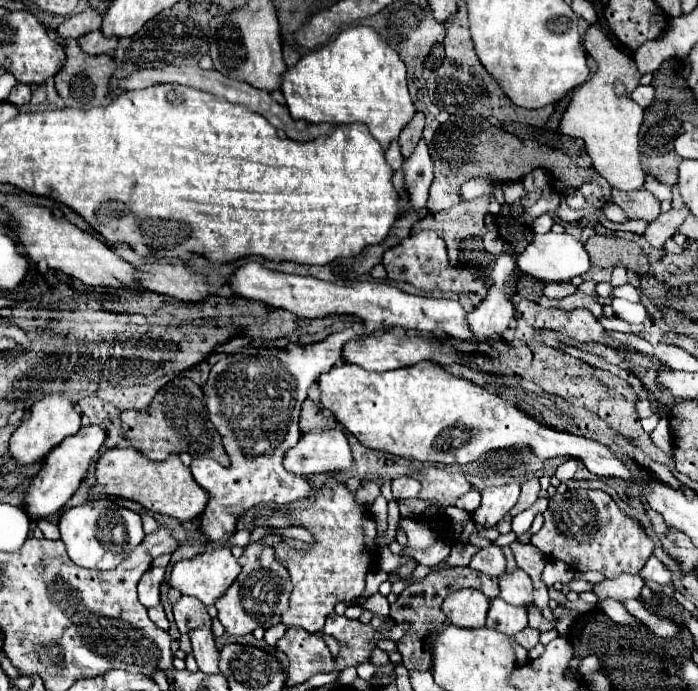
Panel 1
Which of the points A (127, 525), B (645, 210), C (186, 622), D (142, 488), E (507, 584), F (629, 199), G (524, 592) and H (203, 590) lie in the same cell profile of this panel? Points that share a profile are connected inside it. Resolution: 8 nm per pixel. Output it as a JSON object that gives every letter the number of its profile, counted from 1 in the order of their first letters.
{"A":1,"B":2,"C":3,"D":4,"E":5,"F":2,"G":5,"H":6}

